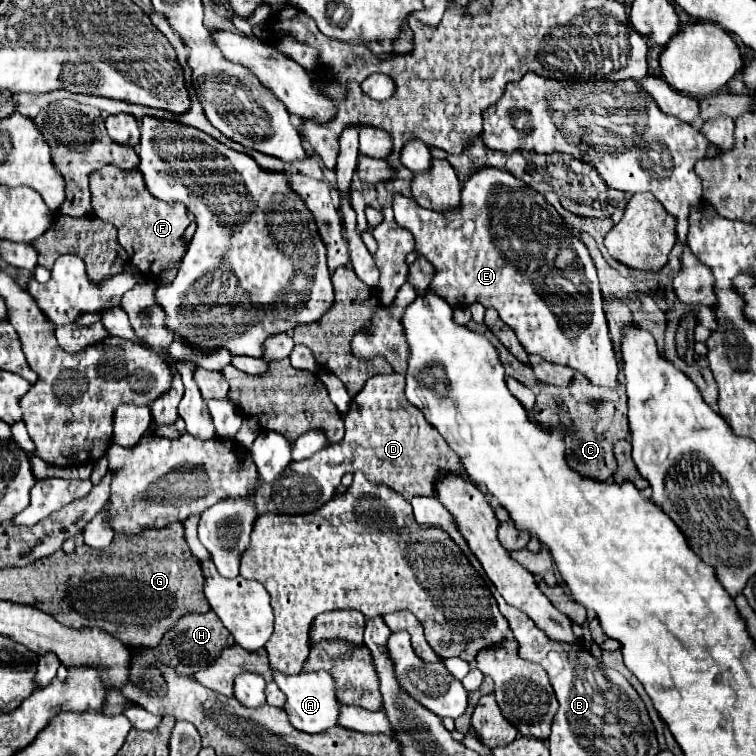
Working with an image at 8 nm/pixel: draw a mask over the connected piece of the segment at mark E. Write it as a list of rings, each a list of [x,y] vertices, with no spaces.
[[[491,166],[477,170],[463,184],[461,206],[447,214],[425,210],[413,198],[401,194],[393,198],[395,220],[415,236],[415,250],[435,266],[435,278],[429,290],[435,290],[435,294],[451,302],[451,306],[471,306],[479,302],[485,308],[495,308],[499,318],[515,332],[525,352],[539,354],[553,364],[569,366],[595,386],[617,388],[619,364],[609,338],[597,272],[587,248],[573,236],[575,256],[579,256],[579,262],[585,266],[585,294],[583,288],[579,292],[575,286],[573,290],[541,292],[541,278],[515,274],[515,264],[501,254],[495,244],[495,234],[489,228],[489,196],[501,186],[509,188],[509,172]]]

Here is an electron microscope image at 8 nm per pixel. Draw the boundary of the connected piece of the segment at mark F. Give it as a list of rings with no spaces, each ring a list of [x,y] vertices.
[[[105,166],[103,170],[91,174],[91,204],[97,218],[103,222],[115,224],[119,230],[119,244],[127,250],[129,256],[135,252],[145,252],[143,258],[149,264],[149,270],[143,272],[145,276],[157,280],[163,270],[167,270],[171,264],[181,262],[187,250],[185,230],[191,224],[189,210],[181,202],[163,202],[153,198],[145,190],[145,182],[141,172],[121,172],[115,166]]]

